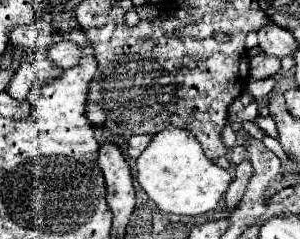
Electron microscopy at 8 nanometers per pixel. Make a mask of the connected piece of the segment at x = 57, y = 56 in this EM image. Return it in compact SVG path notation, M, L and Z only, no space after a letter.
M64 39L56 45L52 45L46 55L54 65L60 65L62 69L72 69L74 65L78 65L78 61L82 57L82 49L74 41Z

